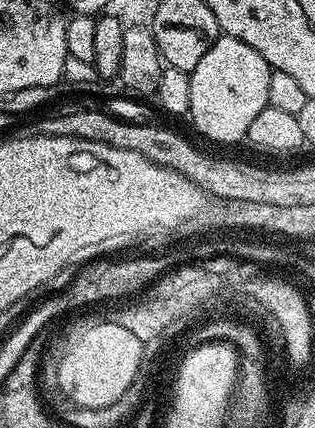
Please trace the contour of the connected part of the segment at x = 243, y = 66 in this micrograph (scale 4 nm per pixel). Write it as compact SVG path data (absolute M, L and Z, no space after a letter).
M219 36L218 41L200 63L190 72L190 86L192 87L192 99L190 100L189 120L194 120L194 125L210 141L219 141L222 145L230 145L233 141L242 141L246 136L248 127L252 127L252 119L260 115L269 105L268 79L271 75L270 64L263 59L248 43L244 43L235 37Z

